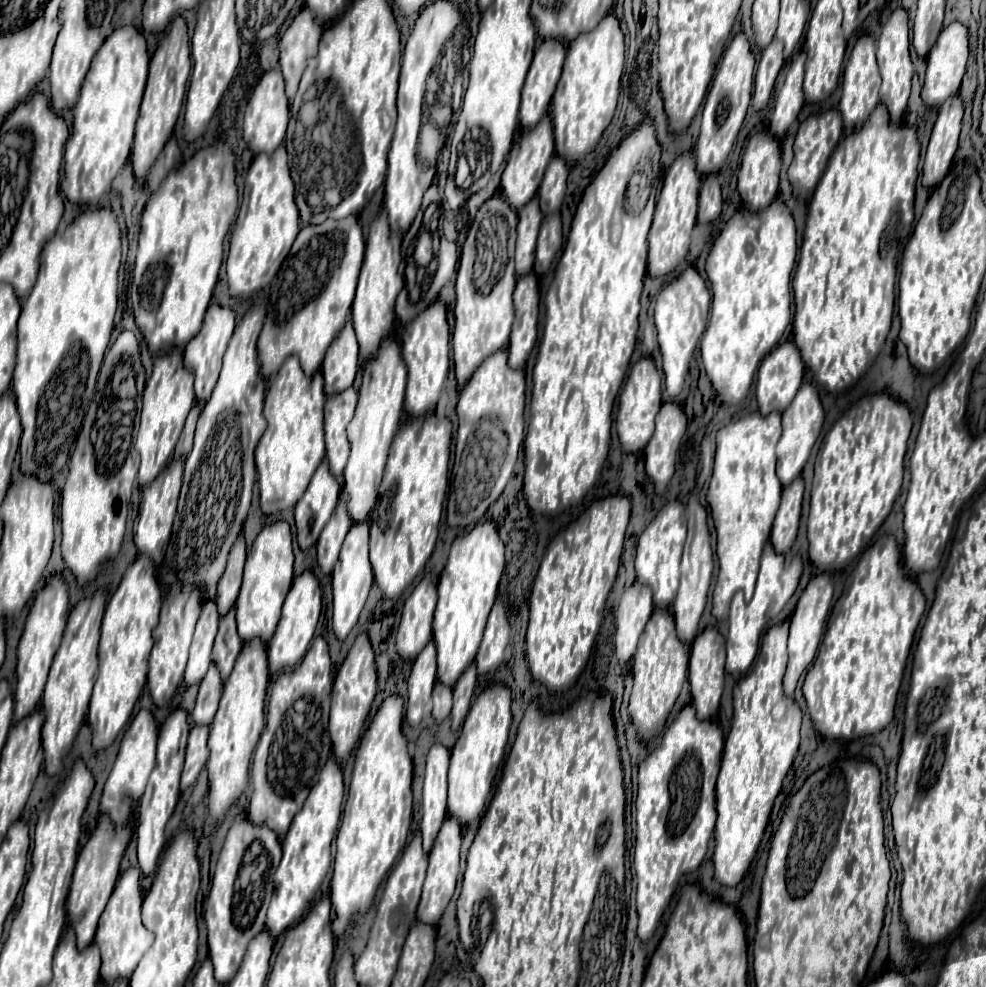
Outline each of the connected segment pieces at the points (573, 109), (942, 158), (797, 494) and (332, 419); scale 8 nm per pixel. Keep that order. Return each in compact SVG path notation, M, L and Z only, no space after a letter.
M611 12L601 18L591 32L579 34L569 44L565 66L551 102L555 150L559 156L565 156L569 164L575 164L579 158L591 152L597 146L603 130L609 126L617 106L623 60L623 32L619 28L619 20Z
M955 94L953 98L945 100L945 104L941 104L937 120L933 124L923 164L923 184L929 188L935 188L951 166L961 132L961 118L963 118L963 100L959 94Z
M795 478L781 492L781 506L777 510L777 518L771 530L771 544L781 554L791 550L791 544L797 536L801 518L801 500L803 500L803 478Z
M349 388L341 394L331 394L327 396L325 402L325 448L327 462L335 478L343 476L343 468L349 458L349 440L345 428L353 418L355 404L357 404L355 388Z

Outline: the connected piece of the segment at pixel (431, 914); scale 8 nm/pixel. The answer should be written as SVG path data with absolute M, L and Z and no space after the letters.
M447 816L439 834L437 834L437 842L433 844L433 850L429 852L429 866L427 866L427 876L425 876L425 884L423 884L423 894L421 894L421 902L417 908L417 920L423 924L437 924L445 906L449 904L453 890L455 890L455 882L457 882L457 874L459 874L459 848L461 848L461 824L457 822L457 818Z

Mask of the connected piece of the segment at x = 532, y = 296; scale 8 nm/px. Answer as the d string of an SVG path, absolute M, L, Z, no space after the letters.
M533 272L525 274L525 278L517 278L515 292L515 322L509 338L509 366L523 368L529 352L537 340L537 316L539 316L539 292L537 278Z

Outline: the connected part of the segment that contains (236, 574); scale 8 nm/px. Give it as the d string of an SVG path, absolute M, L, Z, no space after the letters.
M243 534L237 536L229 558L227 558L227 566L225 572L217 584L217 594L215 594L215 602L219 606L219 614L227 614L229 608L235 604L239 588L241 588L241 576L243 576L243 564L245 564L245 538Z

